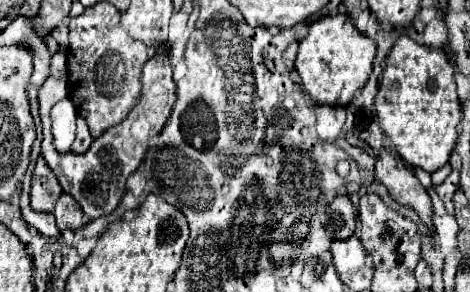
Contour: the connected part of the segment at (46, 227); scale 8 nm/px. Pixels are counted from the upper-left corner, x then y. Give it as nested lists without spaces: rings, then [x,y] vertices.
[[[30,163],[28,165],[28,171],[22,179],[22,191],[20,191],[20,209],[22,209],[22,219],[34,227],[40,235],[44,237],[56,237],[60,235],[58,227],[56,227],[56,221],[54,221],[54,215],[50,213],[36,213],[32,211],[30,207],[30,179],[32,179],[32,171],[34,171],[34,165]]]

